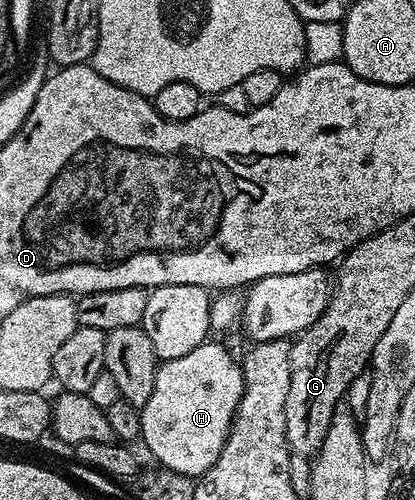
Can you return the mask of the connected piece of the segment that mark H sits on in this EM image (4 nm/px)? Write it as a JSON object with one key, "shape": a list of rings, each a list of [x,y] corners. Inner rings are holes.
{"shape":[[[207,339],[196,351],[180,355],[180,359],[161,362],[156,383],[152,383],[152,395],[148,395],[148,403],[140,411],[141,444],[146,444],[147,451],[161,468],[180,471],[180,475],[195,479],[201,477],[220,459],[220,451],[224,451],[234,409],[245,386],[239,358],[234,358],[214,339]]]}

